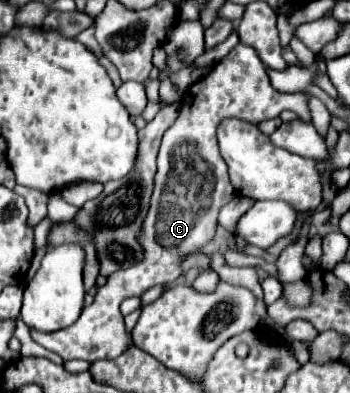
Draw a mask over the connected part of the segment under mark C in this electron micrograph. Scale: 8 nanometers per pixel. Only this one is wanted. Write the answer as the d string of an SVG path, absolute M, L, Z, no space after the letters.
M237 44L221 62L213 66L207 76L197 80L183 94L179 118L163 136L151 204L141 232L137 234L137 242L143 248L143 260L131 268L113 272L107 284L97 290L95 302L83 308L81 318L73 326L53 334L37 334L31 330L33 340L43 348L59 354L63 360L81 358L95 362L121 356L125 348L133 344L131 336L125 332L125 324L119 312L121 302L129 296L141 296L157 284L165 286L179 280L179 276L183 276L183 260L213 240L219 210L235 198L235 190L227 176L227 164L221 158L217 146L217 126L225 118L241 118L259 124L269 118L279 118L283 110L293 110L303 120L311 122L307 96L301 92L277 92L271 86L257 52L251 46Z

